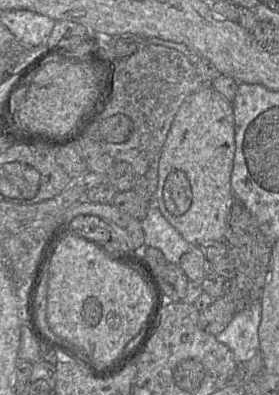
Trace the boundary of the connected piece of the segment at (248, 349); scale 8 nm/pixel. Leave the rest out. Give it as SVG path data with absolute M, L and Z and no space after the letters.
M260 300L236 312L226 328L217 334L217 341L232 352L235 362L242 364L259 351L258 327L262 317Z

